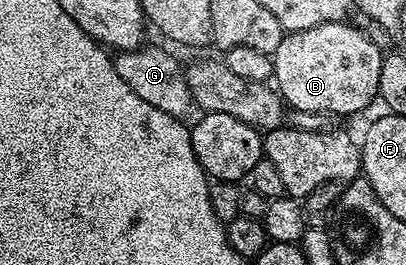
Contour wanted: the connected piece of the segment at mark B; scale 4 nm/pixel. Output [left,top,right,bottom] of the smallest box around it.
[274,23,384,116]

